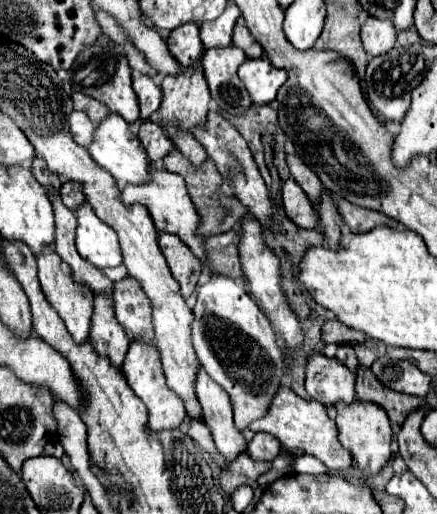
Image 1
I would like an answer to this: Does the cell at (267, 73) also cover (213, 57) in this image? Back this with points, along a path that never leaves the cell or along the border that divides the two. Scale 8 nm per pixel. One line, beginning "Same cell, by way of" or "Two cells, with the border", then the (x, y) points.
Two cells, with the border (247, 59), (238, 68), (237, 73), (240, 80), (245, 84), (246, 90), (250, 93), (253, 103)

